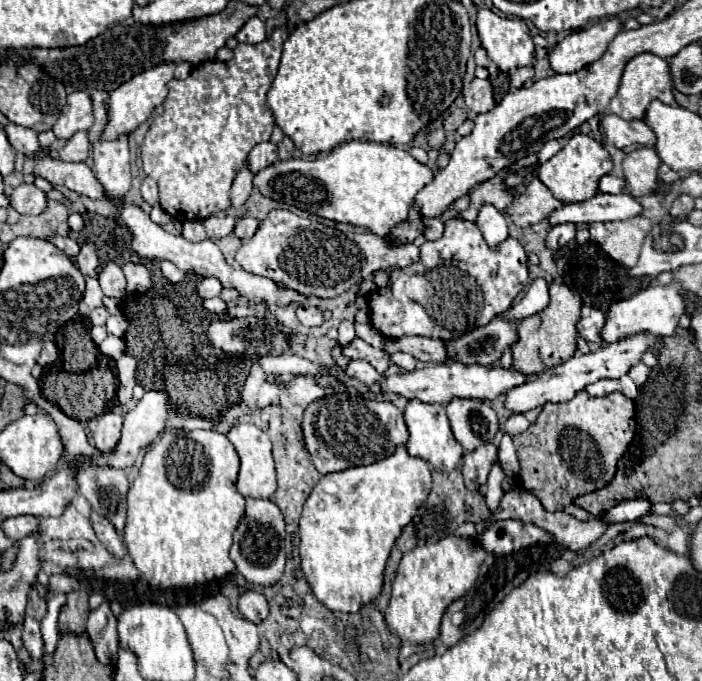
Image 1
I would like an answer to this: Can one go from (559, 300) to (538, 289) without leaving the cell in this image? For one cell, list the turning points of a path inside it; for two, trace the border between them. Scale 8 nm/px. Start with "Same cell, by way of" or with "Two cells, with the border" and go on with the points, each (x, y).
Two cells, with the border (520, 322), (529, 315), (533, 316), (541, 312), (548, 306), (549, 283)

